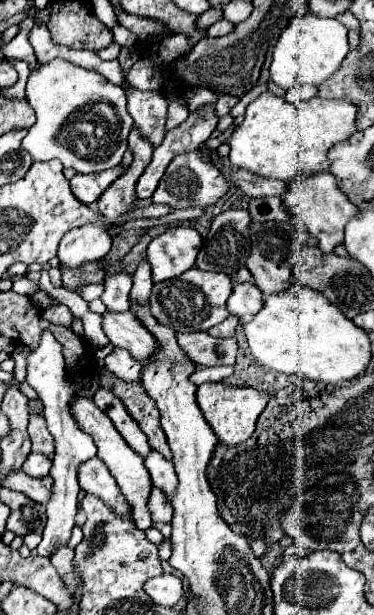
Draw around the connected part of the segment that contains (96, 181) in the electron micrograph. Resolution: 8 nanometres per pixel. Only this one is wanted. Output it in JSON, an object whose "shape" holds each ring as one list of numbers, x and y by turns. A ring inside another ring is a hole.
{"shape":[[118,165,114,169,106,169,106,171,100,171,98,175,74,175,70,179,70,187,72,187,72,193,86,205,94,203,100,199,100,195,120,177,124,175,126,167]]}

